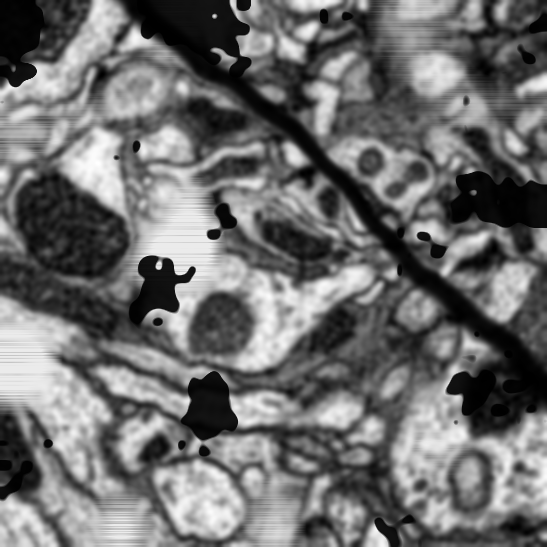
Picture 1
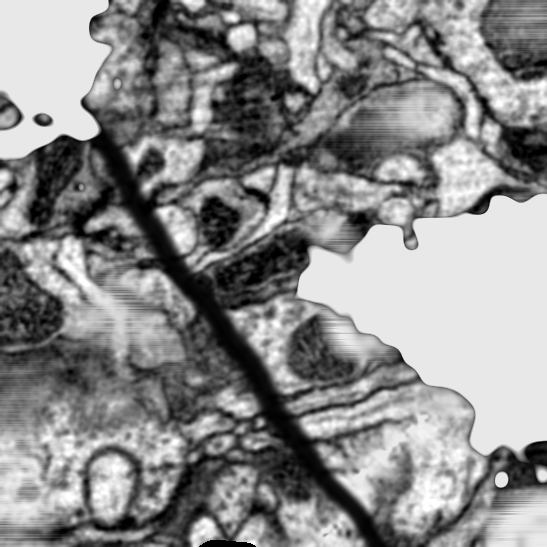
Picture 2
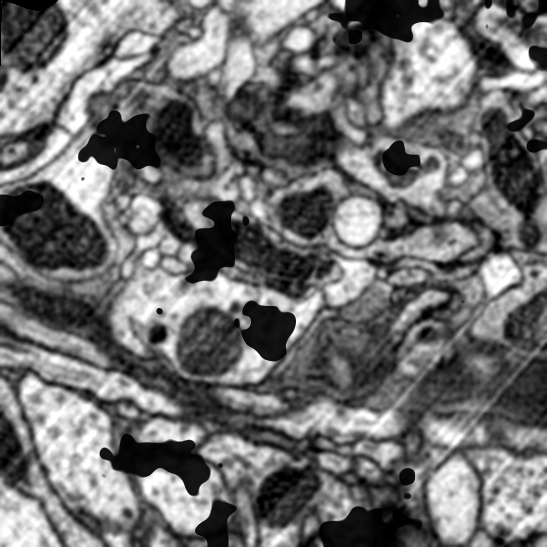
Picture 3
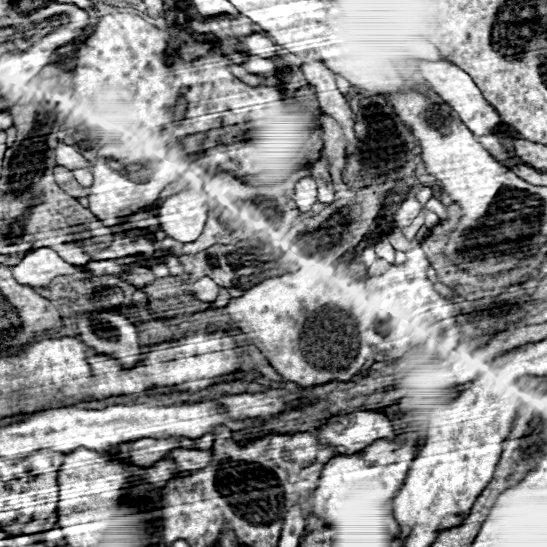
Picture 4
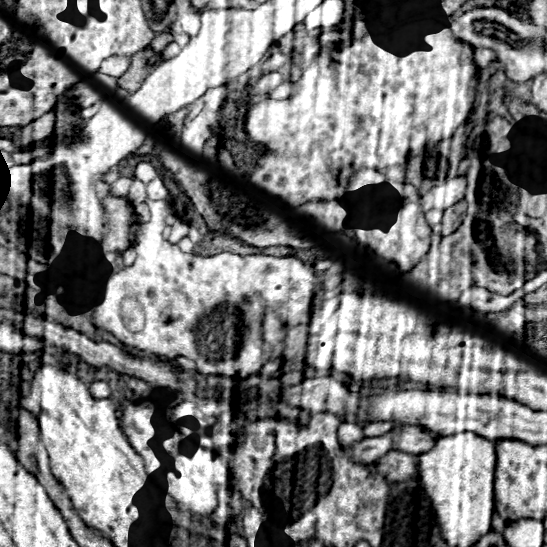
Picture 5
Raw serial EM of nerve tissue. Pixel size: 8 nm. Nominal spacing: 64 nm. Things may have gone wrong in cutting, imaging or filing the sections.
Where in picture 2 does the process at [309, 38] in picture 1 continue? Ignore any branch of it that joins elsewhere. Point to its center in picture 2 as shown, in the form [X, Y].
[231, 18]

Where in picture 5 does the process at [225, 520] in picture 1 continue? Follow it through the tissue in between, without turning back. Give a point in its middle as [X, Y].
[191, 476]

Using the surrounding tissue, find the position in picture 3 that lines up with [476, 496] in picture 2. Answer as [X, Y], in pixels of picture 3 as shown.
[48, 479]

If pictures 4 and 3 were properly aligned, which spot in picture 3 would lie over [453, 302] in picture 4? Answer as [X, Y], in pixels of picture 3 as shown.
[100, 298]

